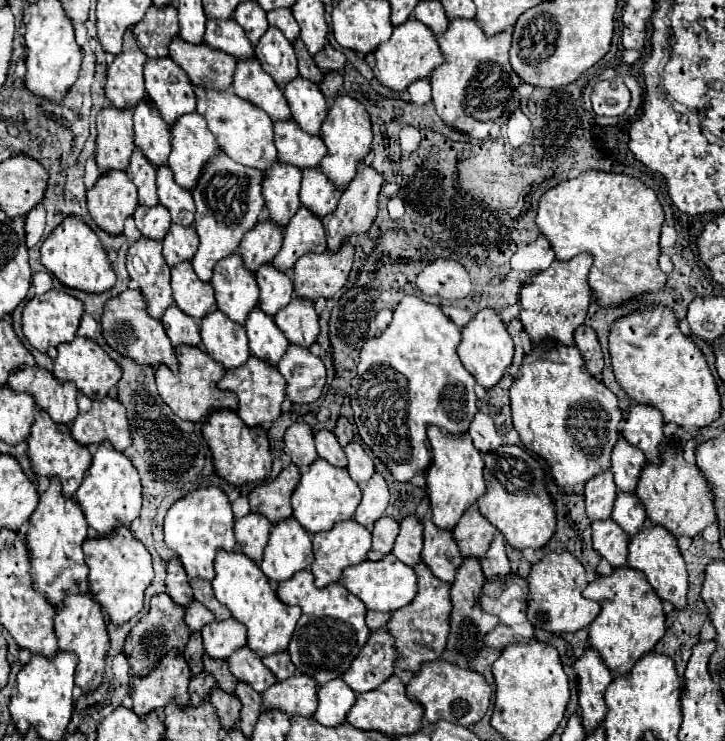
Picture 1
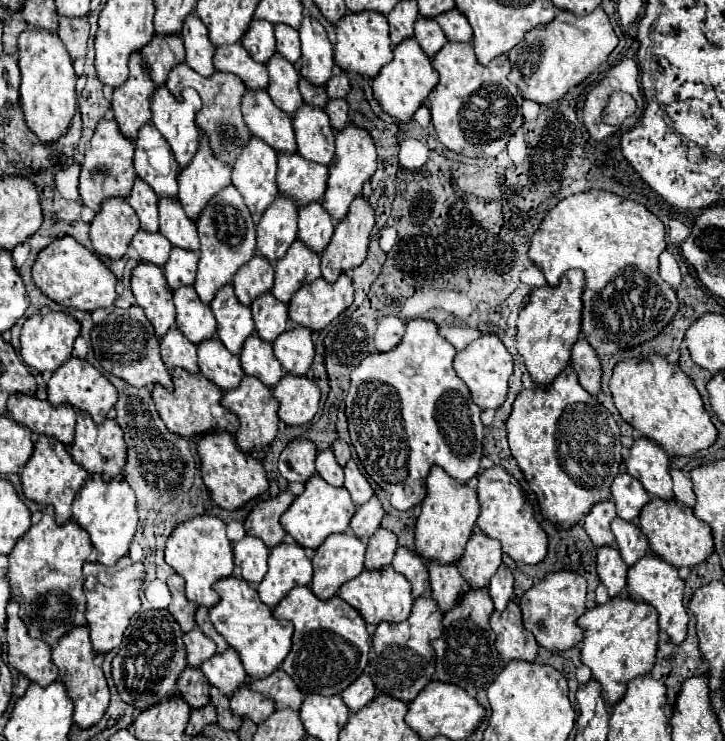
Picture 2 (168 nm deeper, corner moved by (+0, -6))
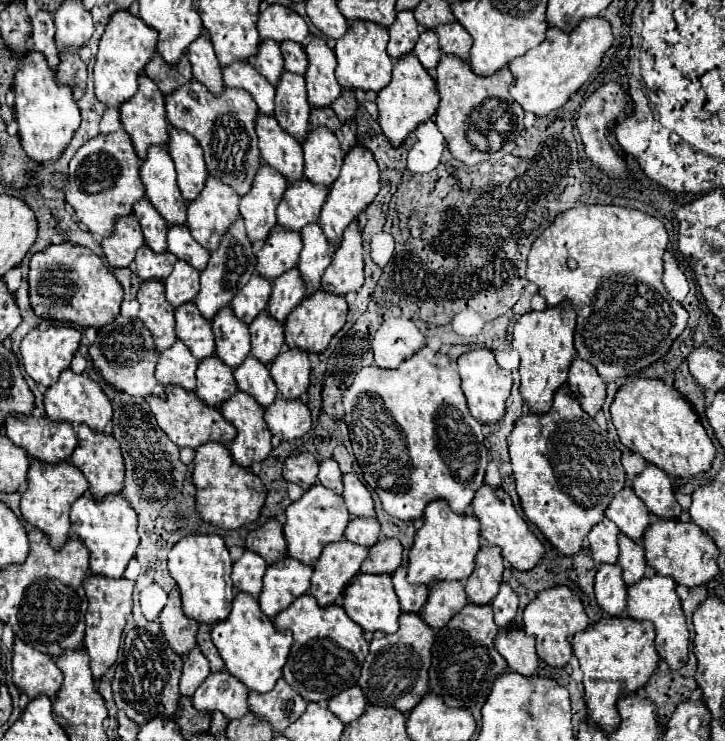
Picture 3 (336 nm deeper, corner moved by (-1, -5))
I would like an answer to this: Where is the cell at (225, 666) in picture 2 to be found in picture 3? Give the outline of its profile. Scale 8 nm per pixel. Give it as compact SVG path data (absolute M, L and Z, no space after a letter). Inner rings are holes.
M228 670L210 672L208 678L198 686L192 702L202 712L220 710L228 720L240 718L248 712L248 688L238 682Z

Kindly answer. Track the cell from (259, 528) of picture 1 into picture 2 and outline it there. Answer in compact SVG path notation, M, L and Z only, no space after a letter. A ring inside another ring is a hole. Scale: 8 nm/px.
M247 535L245 539L233 545L233 553L241 579L255 585L261 583L261 579L267 573L267 557L269 557L269 549L265 547L265 543L261 543L261 539Z

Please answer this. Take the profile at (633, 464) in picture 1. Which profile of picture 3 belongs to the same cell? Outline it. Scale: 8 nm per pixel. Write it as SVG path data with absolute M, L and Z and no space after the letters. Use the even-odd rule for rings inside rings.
M622 488L606 508L606 516L618 524L618 528L632 540L642 538L646 526L650 524L650 512L642 506L642 500L632 488Z

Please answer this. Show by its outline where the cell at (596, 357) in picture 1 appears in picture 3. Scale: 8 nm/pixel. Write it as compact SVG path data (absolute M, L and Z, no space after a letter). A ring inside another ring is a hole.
M576 356L568 372L568 384L570 384L570 390L576 394L578 402L582 402L582 408L590 416L596 416L596 412L604 404L606 382L594 370L594 366Z

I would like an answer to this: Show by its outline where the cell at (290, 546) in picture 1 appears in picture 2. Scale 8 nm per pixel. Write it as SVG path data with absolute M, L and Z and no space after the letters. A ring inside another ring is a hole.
M281 543L271 549L269 571L257 585L259 599L273 609L293 587L309 585L311 575L313 569L305 549L297 543Z

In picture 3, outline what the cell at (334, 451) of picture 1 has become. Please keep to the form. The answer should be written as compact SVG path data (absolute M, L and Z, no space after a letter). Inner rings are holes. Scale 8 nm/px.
M328 458L328 460L322 460L322 462L320 462L318 480L320 480L320 484L324 484L324 486L330 488L330 490L334 490L336 494L342 492L342 472L340 472L336 460Z

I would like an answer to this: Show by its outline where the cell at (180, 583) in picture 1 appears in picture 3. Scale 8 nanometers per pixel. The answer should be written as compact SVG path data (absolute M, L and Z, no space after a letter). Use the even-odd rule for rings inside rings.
M174 588L168 594L168 604L158 616L162 624L162 632L166 642L178 652L178 654L188 654L190 646L196 644L196 634L198 634L198 622L194 618L188 618L182 612L182 602L180 602L180 592Z

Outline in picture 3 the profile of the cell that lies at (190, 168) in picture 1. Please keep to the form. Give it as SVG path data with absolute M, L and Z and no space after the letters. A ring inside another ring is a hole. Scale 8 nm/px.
M208 174L198 198L188 202L186 224L194 240L198 240L206 250L214 250L220 236L228 230L230 222L240 214L238 200L240 196L232 186Z

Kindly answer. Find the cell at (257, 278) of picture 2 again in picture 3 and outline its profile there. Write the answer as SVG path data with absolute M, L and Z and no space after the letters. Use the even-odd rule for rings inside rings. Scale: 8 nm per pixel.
M254 274L250 282L230 302L230 306L234 308L234 314L246 324L250 324L258 316L258 312L262 312L268 306L270 290L272 290L270 282L260 274Z

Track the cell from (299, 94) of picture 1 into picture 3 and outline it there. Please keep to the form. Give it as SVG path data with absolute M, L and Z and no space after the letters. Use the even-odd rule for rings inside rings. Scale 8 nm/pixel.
M318 126L302 140L304 148L304 176L314 184L332 186L340 174L344 152L338 146L334 132Z

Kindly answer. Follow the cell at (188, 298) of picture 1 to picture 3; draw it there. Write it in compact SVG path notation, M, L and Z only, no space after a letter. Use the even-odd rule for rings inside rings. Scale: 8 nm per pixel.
M186 302L176 308L176 336L190 348L190 352L204 360L214 354L212 322L206 320L194 302Z

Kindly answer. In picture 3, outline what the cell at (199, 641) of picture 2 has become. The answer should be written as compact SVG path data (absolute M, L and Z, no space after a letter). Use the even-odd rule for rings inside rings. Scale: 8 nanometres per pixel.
M194 646L186 656L184 656L184 670L180 678L180 692L184 696L192 696L198 684L204 682L204 678L210 674L210 662L202 654L200 646Z

